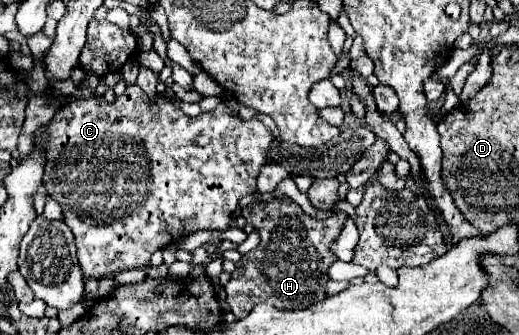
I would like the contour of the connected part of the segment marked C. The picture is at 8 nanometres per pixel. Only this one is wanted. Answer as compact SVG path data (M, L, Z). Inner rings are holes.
M132 83L132 85L128 85L128 87L126 87L126 93L124 93L124 95L120 95L120 97L116 97L116 99L114 99L114 101L112 101L112 103L108 103L108 101L106 101L106 99L104 99L104 97L100 97L100 95L92 95L92 97L88 97L88 99L80 99L80 97L72 97L72 99L70 99L70 101L68 101L68 103L66 103L66 105L62 105L62 109L58 109L58 113L56 113L56 115L54 115L54 117L52 117L52 121L50 121L50 123L46 123L46 125L40 125L40 127L38 127L38 129L36 129L36 133L34 133L34 143L38 143L38 147L40 147L40 149L42 149L42 153L44 153L44 157L46 157L46 163L44 163L44 177L42 177L42 183L44 183L44 187L46 187L46 191L48 191L48 195L50 195L50 197L52 197L52 199L56 199L56 201L58 201L58 203L60 203L60 205L62 205L62 221L64 221L64 223L66 223L66 225L68 225L68 227L70 227L70 229L72 229L72 233L74 233L74 243L76 243L76 249L78 249L78 263L80 263L80 269L82 269L82 275L84 275L84 277L106 277L106 275L112 275L112 273L120 273L120 271L126 271L126 269L136 269L136 267L140 267L140 269L146 269L146 267L148 267L148 263L150 263L150 257L152 257L152 253L154 253L154 251L158 251L158 249L164 249L164 247L168 247L168 245L172 245L172 243L176 243L176 241L180 241L180 239L184 239L184 237L188 237L188 235L192 235L192 233L196 233L196 231L200 231L200 229L216 229L216 231L224 231L224 229L228 229L228 227L230 227L230 223L232 223L232 219L234 219L234 211L236 211L236 209L238 209L238 203L240 203L240 199L242 199L242 197L246 197L246 195L256 195L256 191L258 191L258 187L256 187L256 179L258 179L258 173L260 173L260 169L262 169L262 167L264 167L264 165L266 165L266 161L268 161L268 149L270 149L270 143L272 143L272 139L274 139L274 135L272 135L272 131L270 131L270 129L268 129L268 127L266 127L266 125L264 125L264 123L262 123L262 121L260 121L260 119L256 119L256 117L252 117L252 119L248 119L248 121L244 121L244 119L242 119L242 117L240 117L240 115L236 115L236 113L234 113L234 111L232 111L232 109L230 109L230 107L228 107L228 105L226 105L226 103L220 103L220 105L218 105L218 107L216 107L216 111L212 111L212 113L202 113L202 115L198 115L198 117L188 117L188 115L184 115L184 113L182 113L182 111L180 111L180 109L178 109L178 107L176 107L176 105L174 105L174 103L172 103L172 101L170 101L170 97L168 97L168 95L160 95L160 93L156 93L156 97L154 97L154 99L150 99L150 97L148 97L148 95L146 95L146 93L144 93L144 91L142 91L142 89L140 89L140 87L138 87L138 85L136 85L136 83ZM44 129L46 129L46 131L48 131L48 139L46 139L46 141L40 141L40 143L38 143L38 141L36 141L36 139L38 139L38 135L40 135L40 133L42 133L42 131L44 131Z

